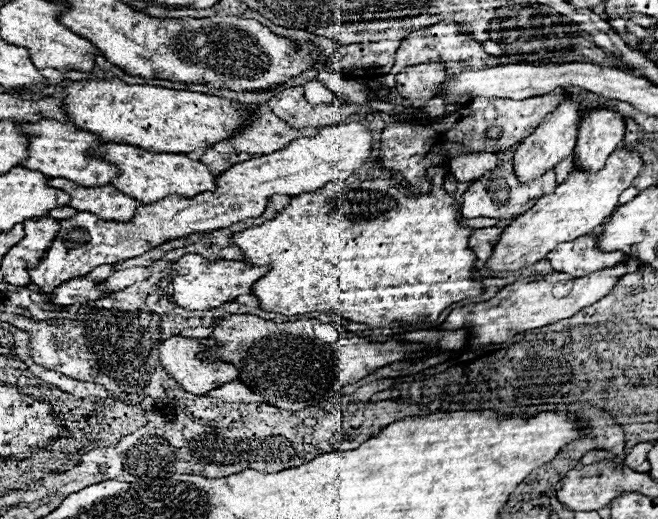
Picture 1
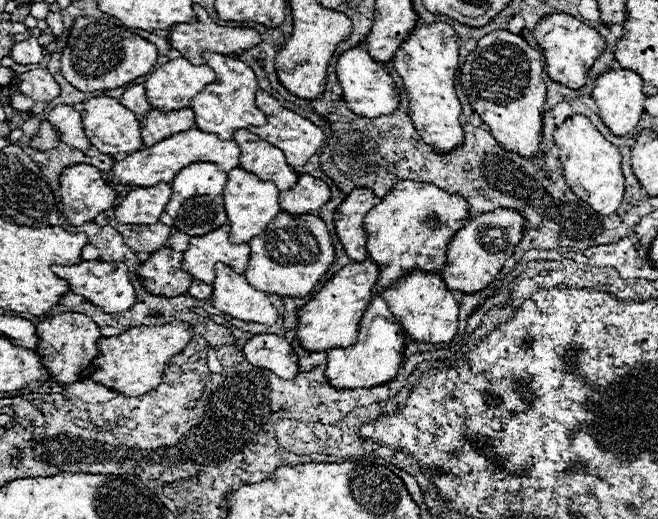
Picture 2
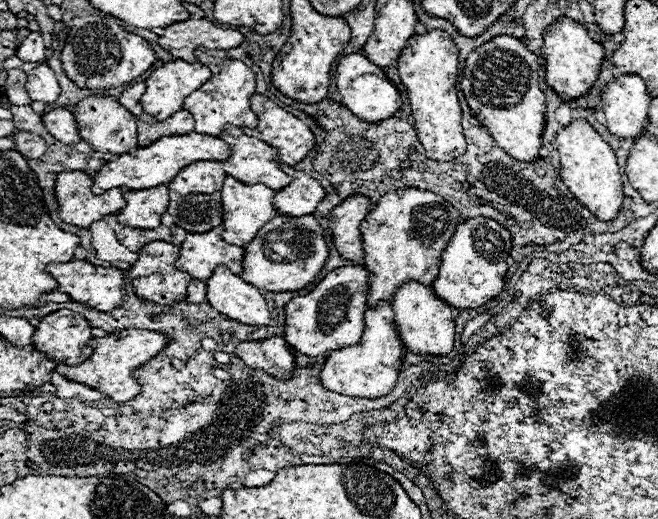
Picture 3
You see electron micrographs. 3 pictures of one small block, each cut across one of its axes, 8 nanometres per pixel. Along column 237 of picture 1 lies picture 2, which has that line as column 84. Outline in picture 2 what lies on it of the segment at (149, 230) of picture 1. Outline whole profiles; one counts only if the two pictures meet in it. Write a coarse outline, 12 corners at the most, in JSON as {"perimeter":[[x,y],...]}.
{"perimeter":[[98,168],[62,172],[60,196],[72,226],[114,208],[116,190]]}

